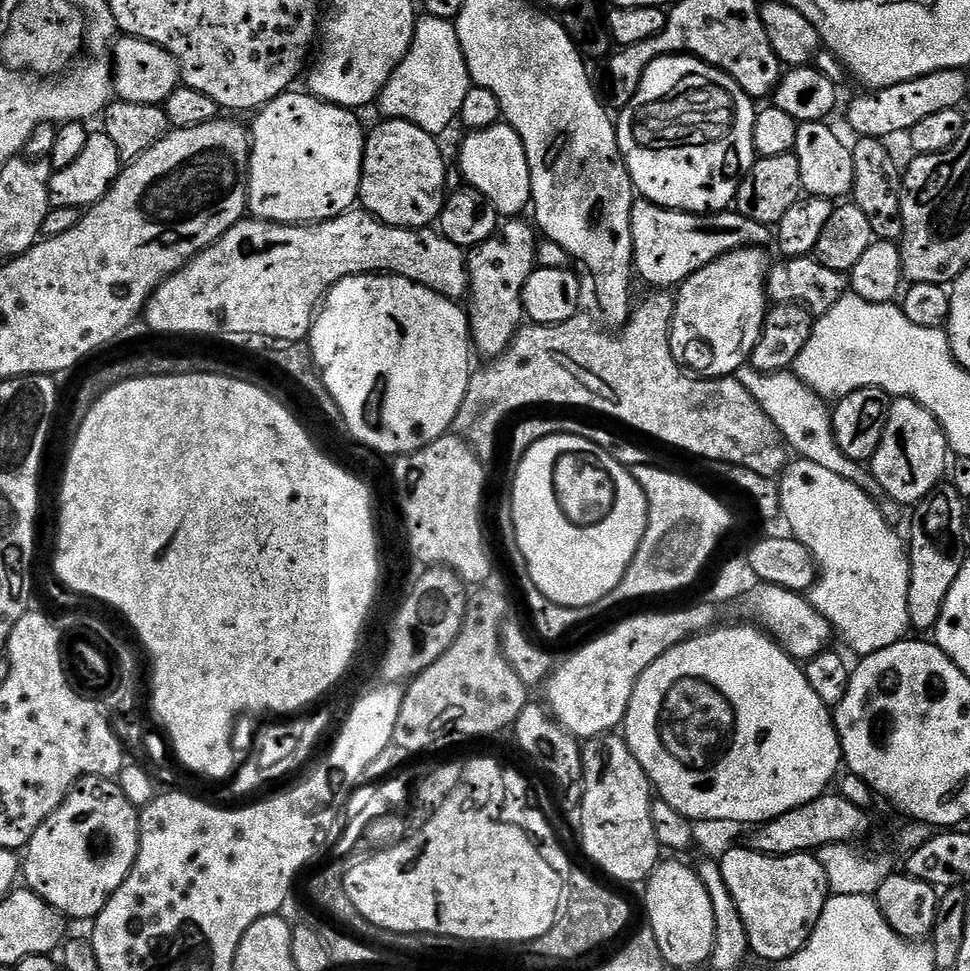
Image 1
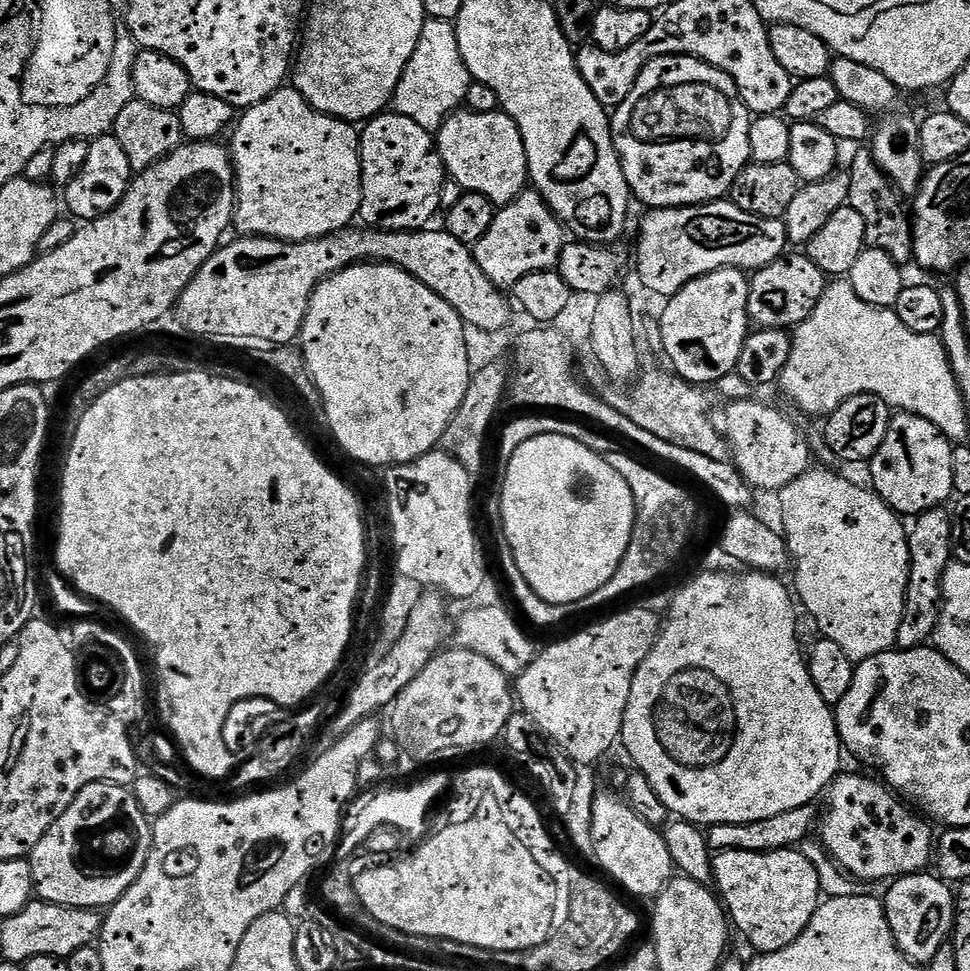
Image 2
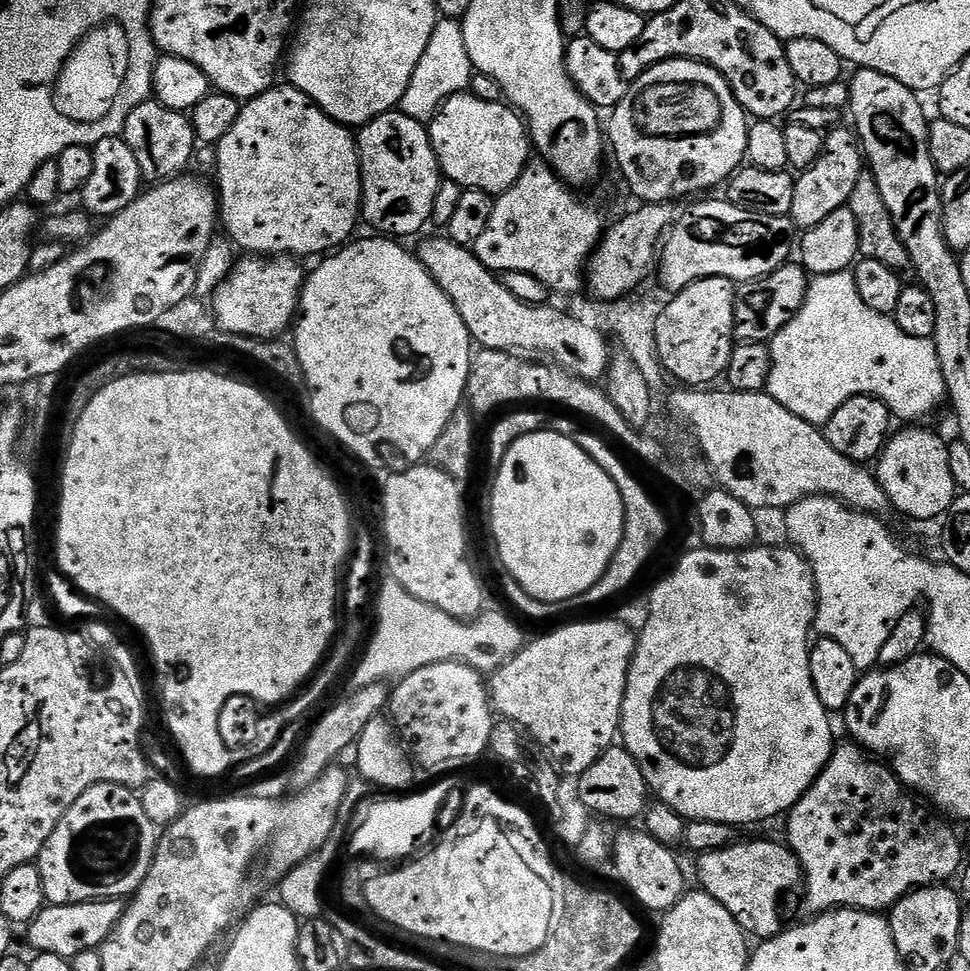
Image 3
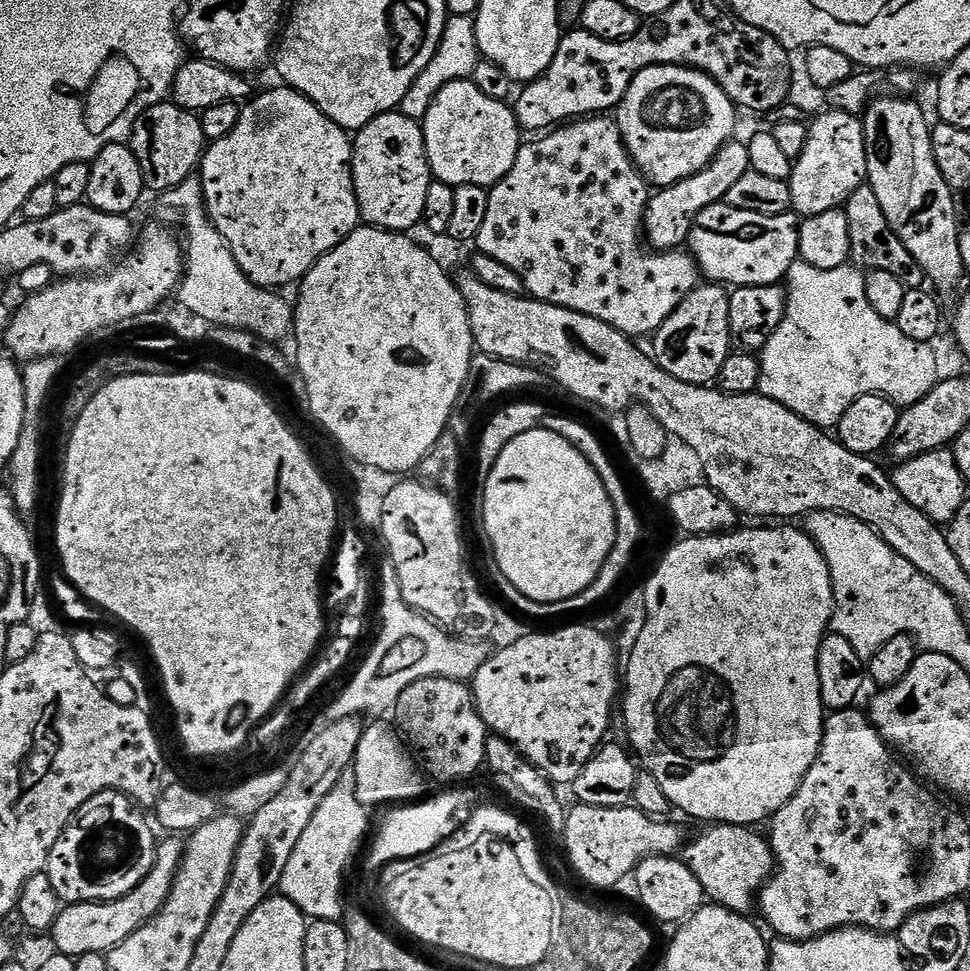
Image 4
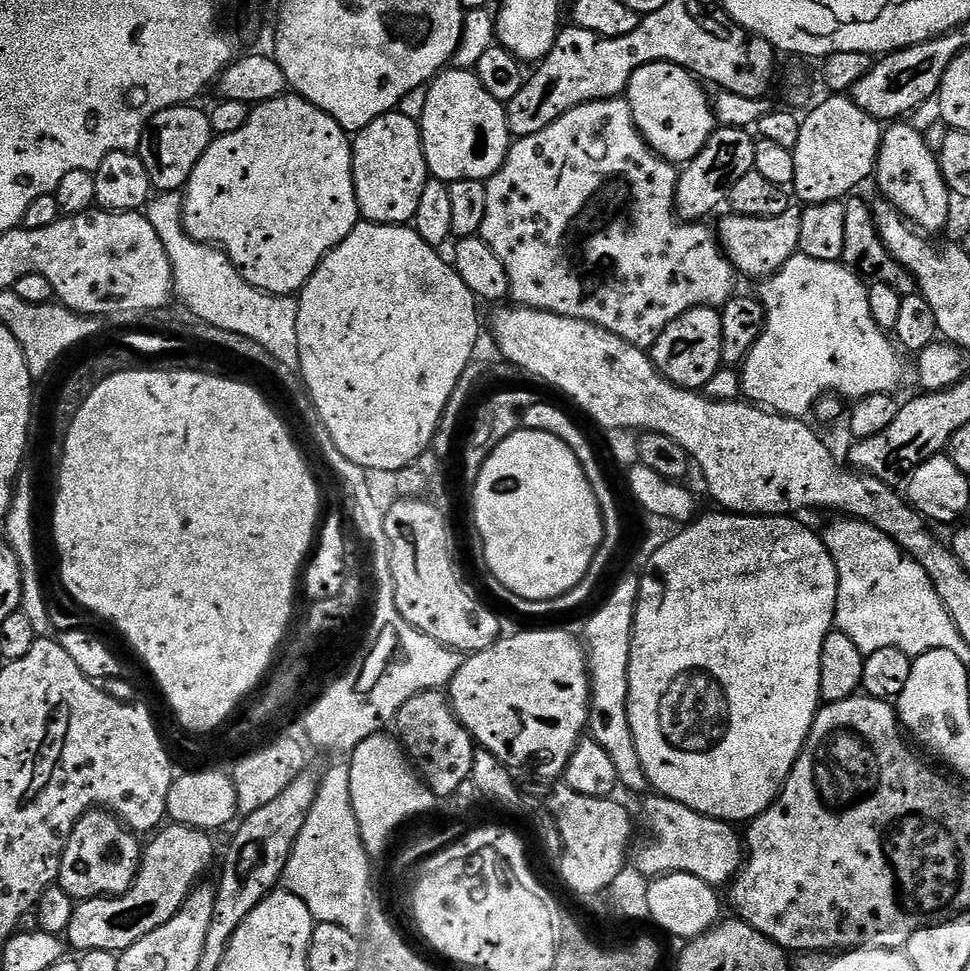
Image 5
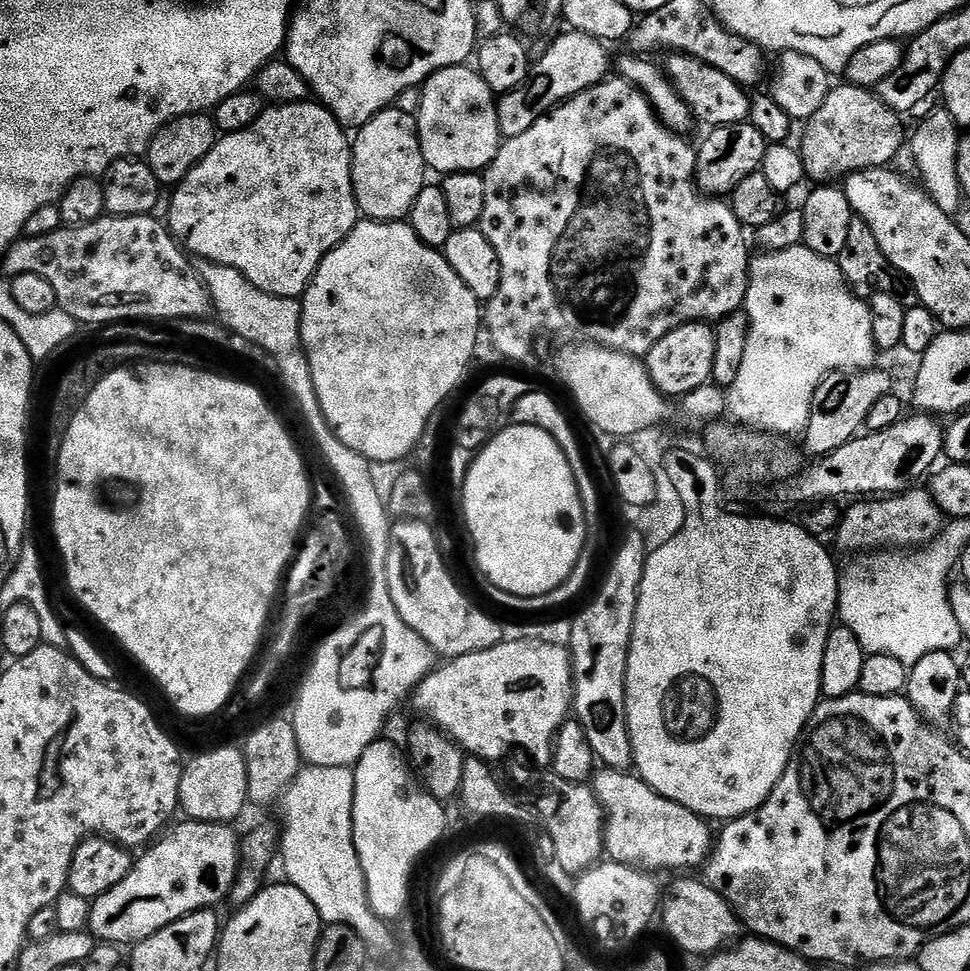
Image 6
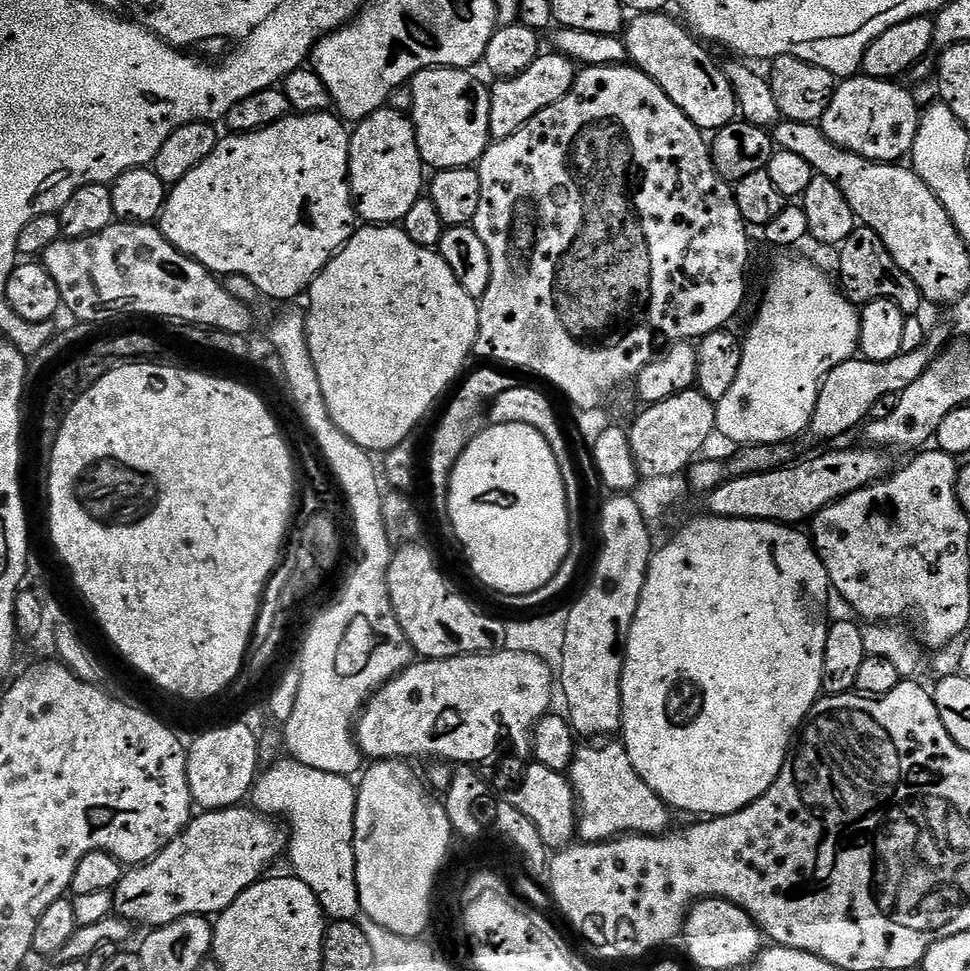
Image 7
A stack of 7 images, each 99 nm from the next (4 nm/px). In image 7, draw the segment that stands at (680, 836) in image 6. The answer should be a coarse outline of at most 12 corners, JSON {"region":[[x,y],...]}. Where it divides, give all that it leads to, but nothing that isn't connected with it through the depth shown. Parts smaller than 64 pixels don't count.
{"region":[[623,743],[577,747],[579,839],[667,833]]}

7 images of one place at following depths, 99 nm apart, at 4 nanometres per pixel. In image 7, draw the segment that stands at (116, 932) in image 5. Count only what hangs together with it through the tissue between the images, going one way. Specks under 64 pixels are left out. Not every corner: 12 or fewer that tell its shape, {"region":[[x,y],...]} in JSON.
{"region":[[251,806],[201,811],[112,897],[133,926],[225,912],[289,843]]}

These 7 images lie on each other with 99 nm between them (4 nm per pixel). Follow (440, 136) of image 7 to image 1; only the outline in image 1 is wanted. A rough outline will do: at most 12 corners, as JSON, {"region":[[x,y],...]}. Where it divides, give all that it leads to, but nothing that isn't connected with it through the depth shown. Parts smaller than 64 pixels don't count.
{"region":[[503,122],[467,133],[458,167],[504,218],[532,203],[522,138]]}

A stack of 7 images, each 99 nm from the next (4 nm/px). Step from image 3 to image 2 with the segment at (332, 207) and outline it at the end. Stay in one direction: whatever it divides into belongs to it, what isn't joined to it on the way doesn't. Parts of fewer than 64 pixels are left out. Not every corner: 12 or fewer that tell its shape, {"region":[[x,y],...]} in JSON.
{"region":[[279,88],[235,121],[235,231],[359,217],[360,132]]}

